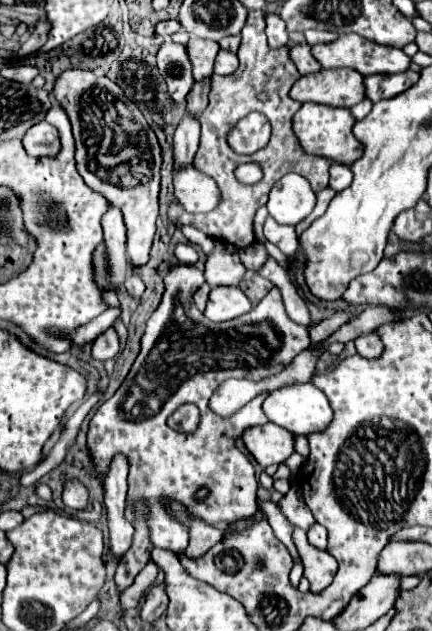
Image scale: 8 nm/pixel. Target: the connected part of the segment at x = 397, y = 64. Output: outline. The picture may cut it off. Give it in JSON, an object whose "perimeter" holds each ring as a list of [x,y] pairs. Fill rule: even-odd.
{"perimeter":[[[344,34],[338,36],[338,40],[328,42],[328,44],[314,44],[312,46],[312,56],[320,62],[322,68],[352,68],[356,72],[360,72],[362,76],[368,74],[388,74],[388,72],[404,72],[410,66],[410,58],[394,46],[384,46],[384,44],[376,44],[370,42],[362,36],[356,34]]]}

